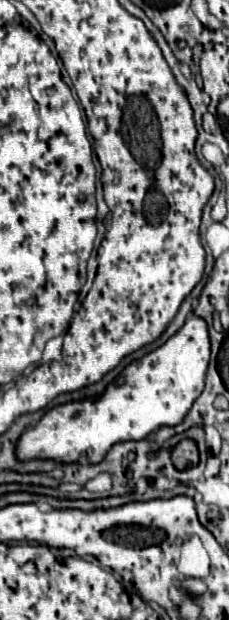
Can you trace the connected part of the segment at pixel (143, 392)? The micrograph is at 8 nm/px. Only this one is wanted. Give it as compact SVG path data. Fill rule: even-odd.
M190 316L186 324L160 348L146 354L138 362L132 362L124 370L122 386L110 384L98 398L70 402L48 410L34 428L28 428L18 438L16 458L20 458L20 462L40 458L70 464L78 462L80 454L86 454L92 464L98 464L104 460L110 446L118 442L144 440L162 426L176 426L184 420L194 400L202 394L208 362L208 326L202 318Z

